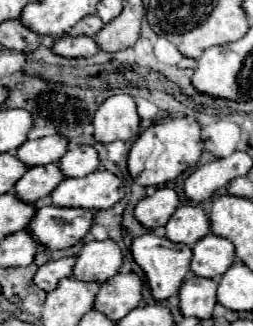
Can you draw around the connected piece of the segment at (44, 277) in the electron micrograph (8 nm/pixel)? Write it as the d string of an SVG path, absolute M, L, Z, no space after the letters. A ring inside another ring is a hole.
M66 257L66 259L58 259L58 261L48 261L46 265L42 265L36 275L34 275L34 283L44 289L44 291L54 291L60 283L60 279L64 277L72 277L72 267L76 263L76 257Z

